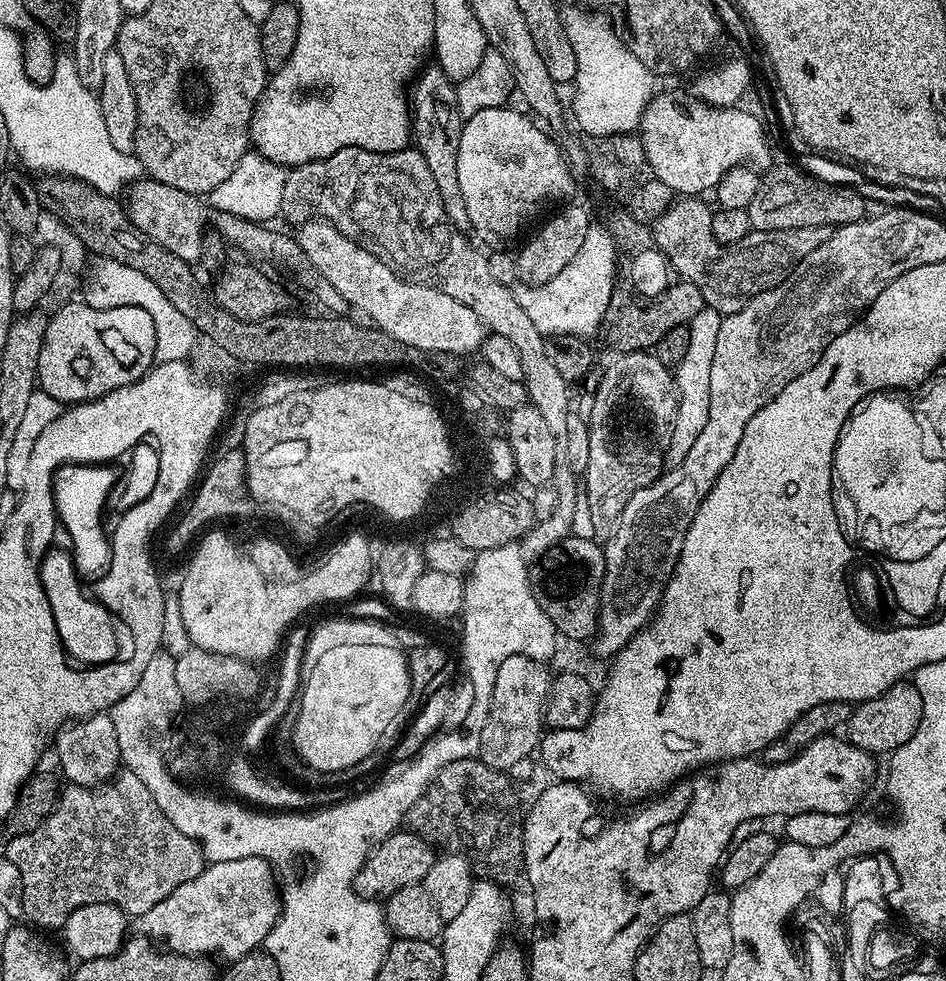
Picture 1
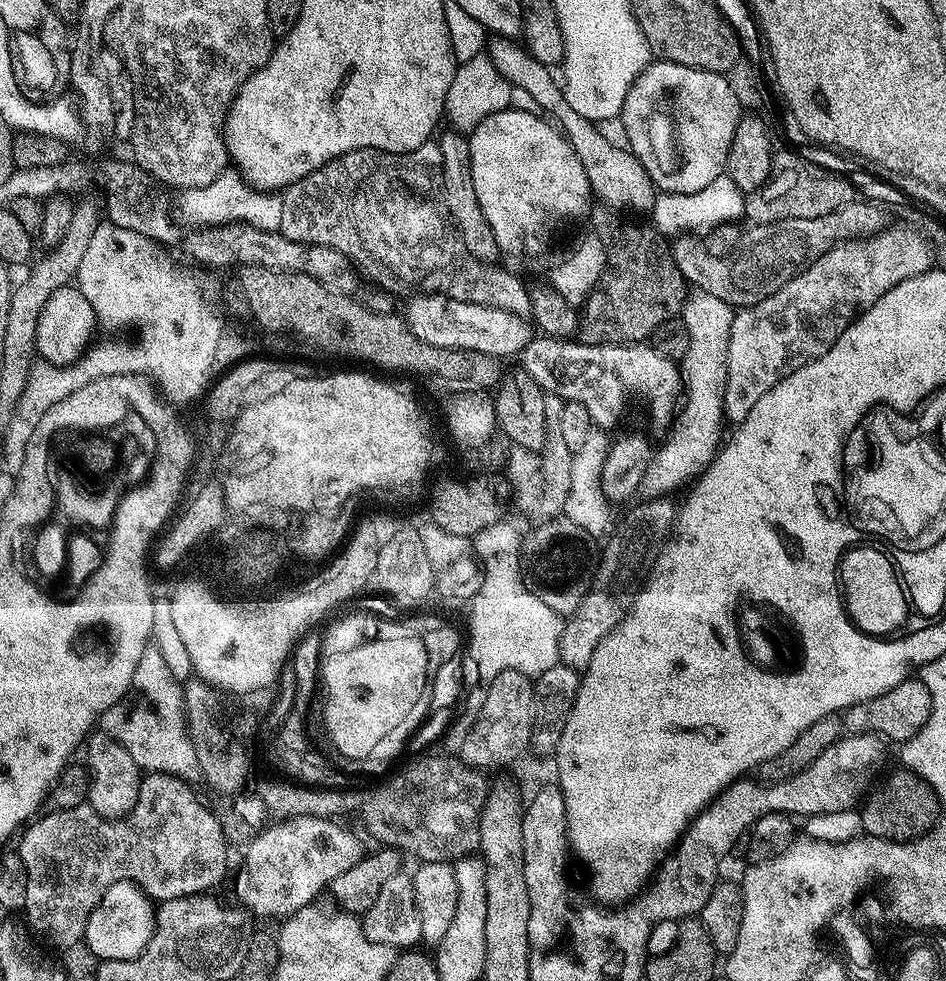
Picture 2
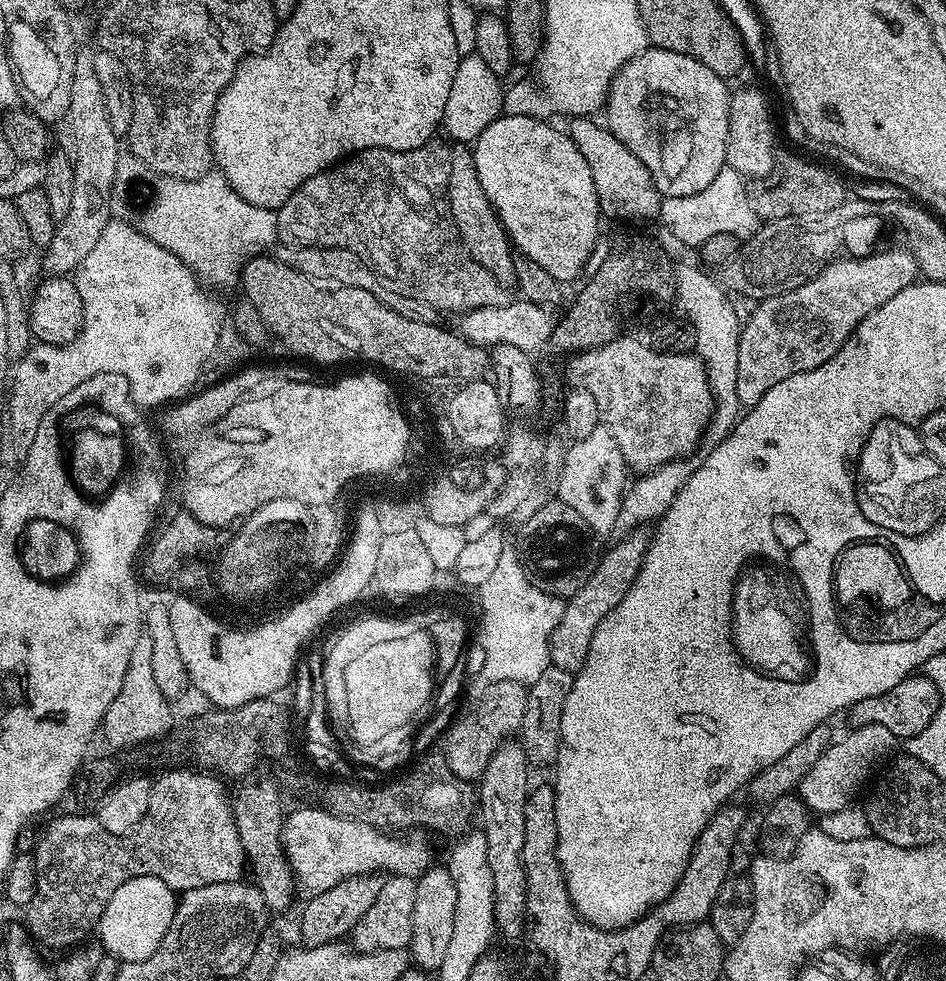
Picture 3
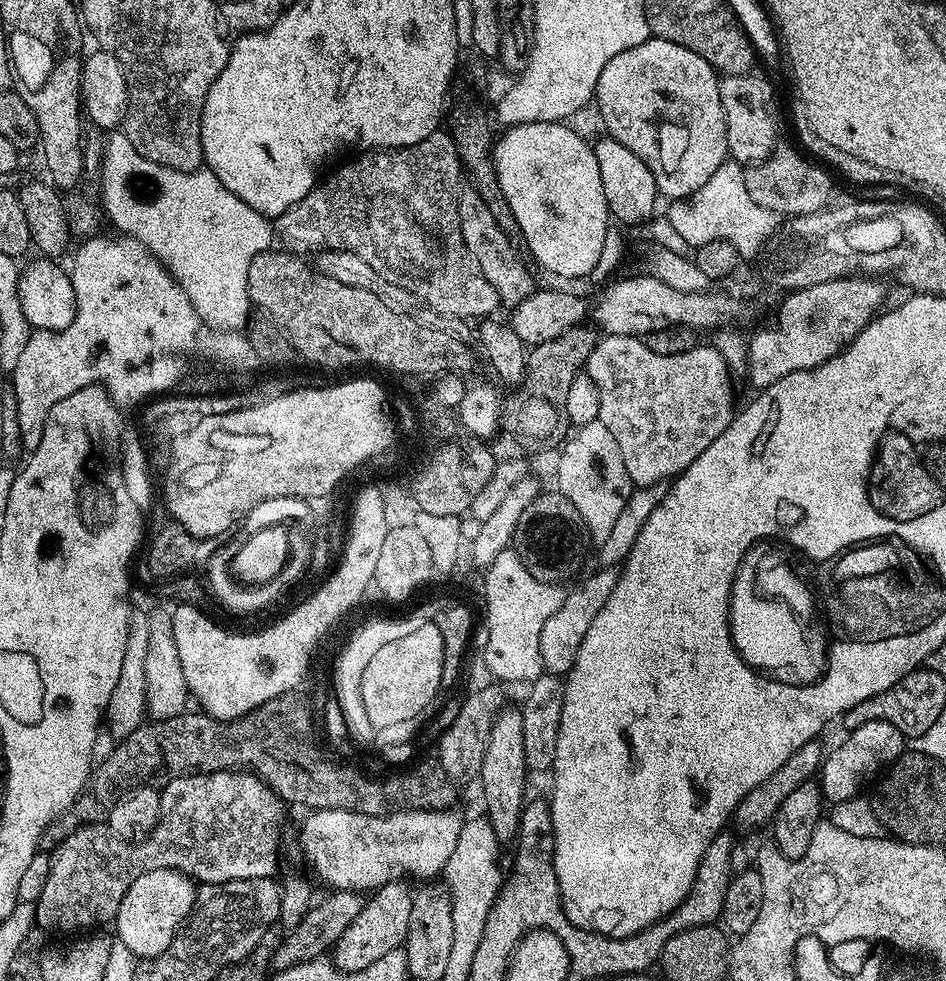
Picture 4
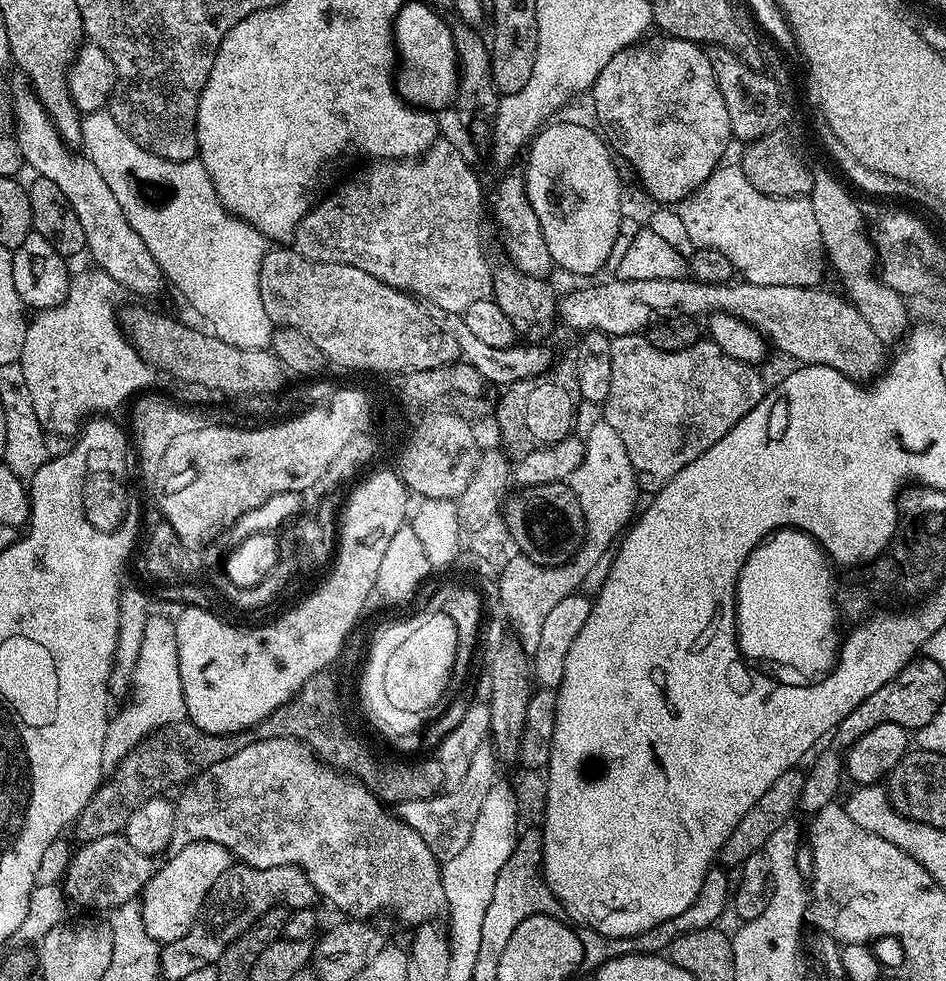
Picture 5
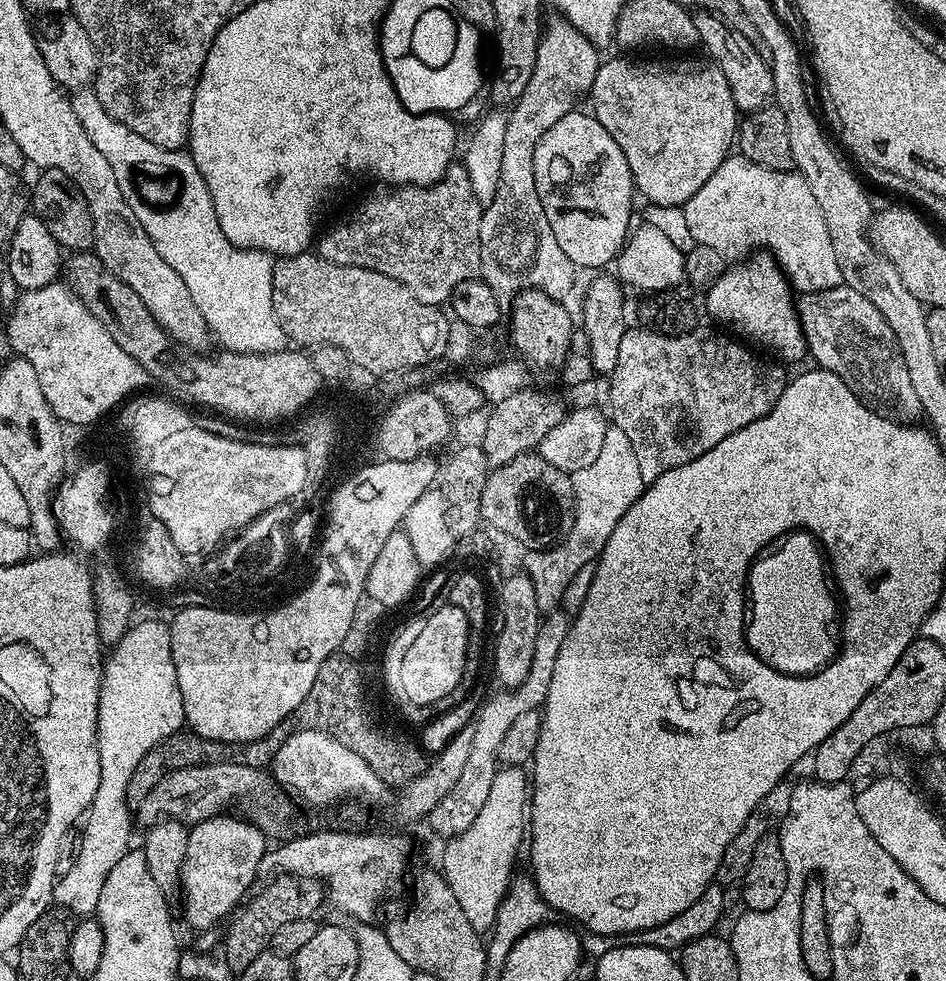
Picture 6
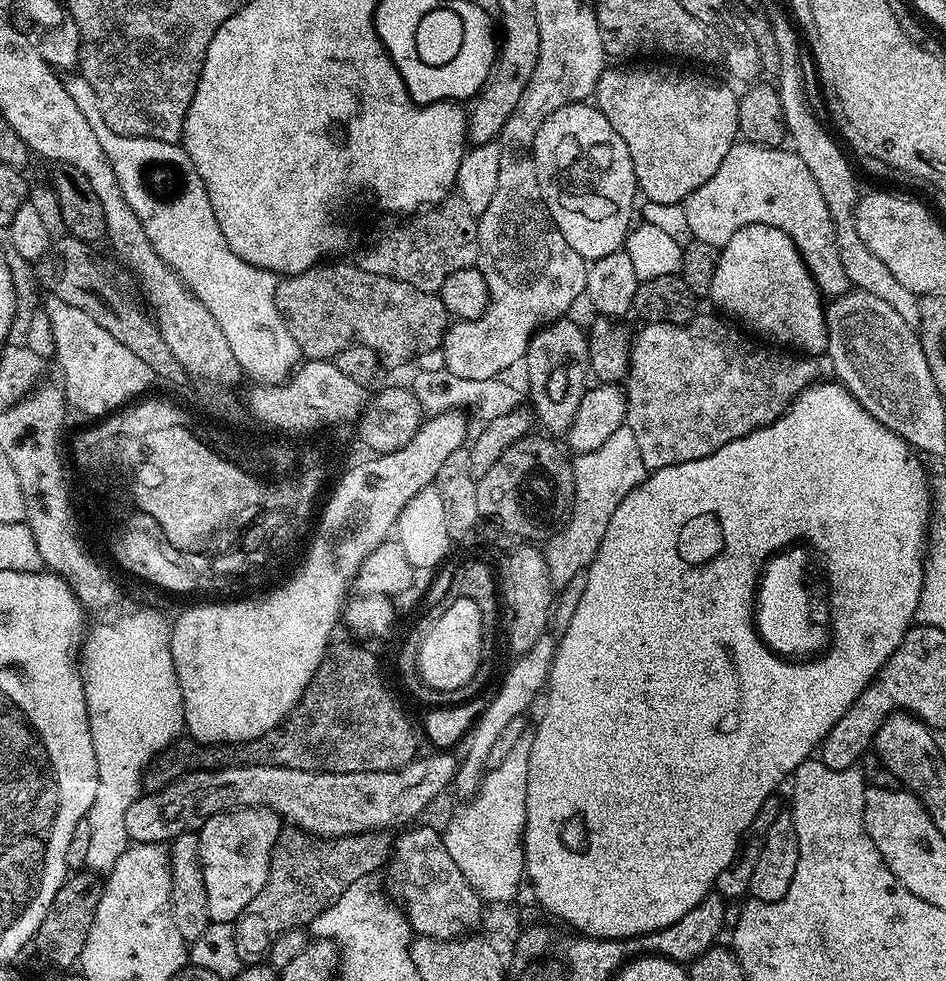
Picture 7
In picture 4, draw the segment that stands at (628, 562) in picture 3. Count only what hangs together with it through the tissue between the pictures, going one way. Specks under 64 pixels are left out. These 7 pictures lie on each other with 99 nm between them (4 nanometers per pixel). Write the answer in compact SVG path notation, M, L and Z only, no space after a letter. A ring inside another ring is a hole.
M599 570L593 576L588 576L573 592L565 595L562 606L550 614L546 626L542 626L542 638L540 639L540 653L544 663L544 672L549 676L567 677L568 671L574 666L574 658L578 658L580 640L586 638L586 630L590 630L590 622L598 618L598 610L606 606L606 598L616 585L617 573L612 570Z

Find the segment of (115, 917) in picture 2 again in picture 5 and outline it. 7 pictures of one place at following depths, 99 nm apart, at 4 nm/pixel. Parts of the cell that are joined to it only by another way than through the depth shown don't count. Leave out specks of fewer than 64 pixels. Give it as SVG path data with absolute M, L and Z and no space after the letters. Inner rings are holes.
M205 840L188 844L184 848L176 848L168 858L161 868L159 865L153 871L138 900L146 934L150 934L150 938L154 938L161 946L182 938L182 934L186 934L186 930L192 928L196 923L196 917L204 909L208 891L222 873L234 864L231 852Z

